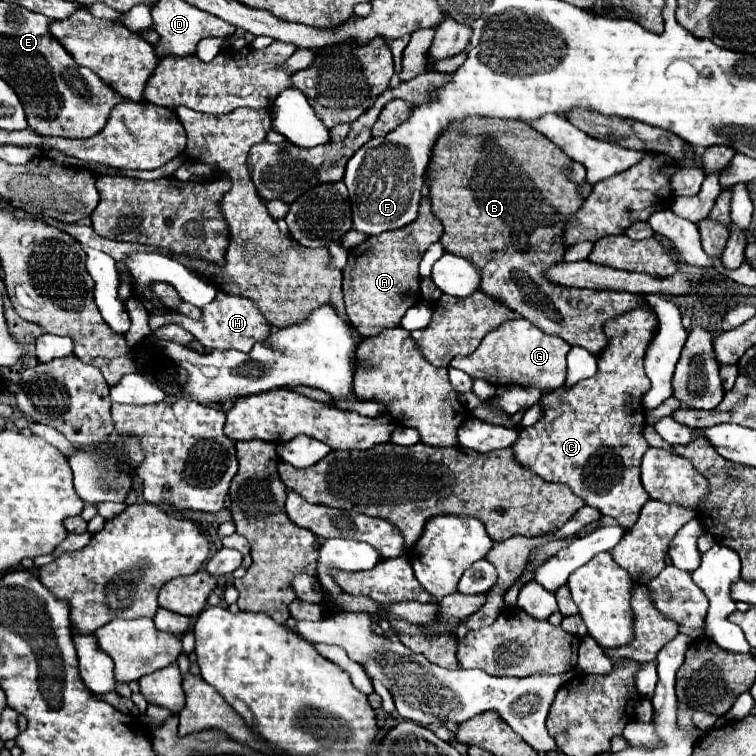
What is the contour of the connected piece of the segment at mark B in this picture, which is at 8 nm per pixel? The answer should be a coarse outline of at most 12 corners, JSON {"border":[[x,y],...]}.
{"border":[[525,122],[437,138],[447,252],[545,334],[599,354],[641,306],[543,272],[581,208],[561,148]]}

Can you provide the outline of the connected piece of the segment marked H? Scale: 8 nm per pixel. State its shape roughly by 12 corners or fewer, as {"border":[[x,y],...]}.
{"border":[[219,290],[201,320],[151,314],[183,326],[207,350],[249,352],[273,326],[259,306]]}

